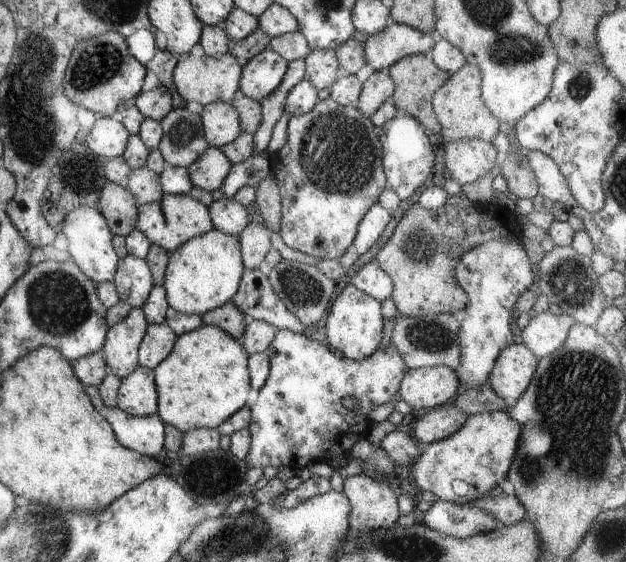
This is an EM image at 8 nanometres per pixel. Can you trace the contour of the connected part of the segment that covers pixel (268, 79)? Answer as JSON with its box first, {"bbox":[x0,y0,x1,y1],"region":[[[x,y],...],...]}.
{"bbox":[240,49,288,102],"region":[[[273,49],[262,50],[242,67],[240,92],[261,102],[278,88],[287,72],[288,63]]]}

